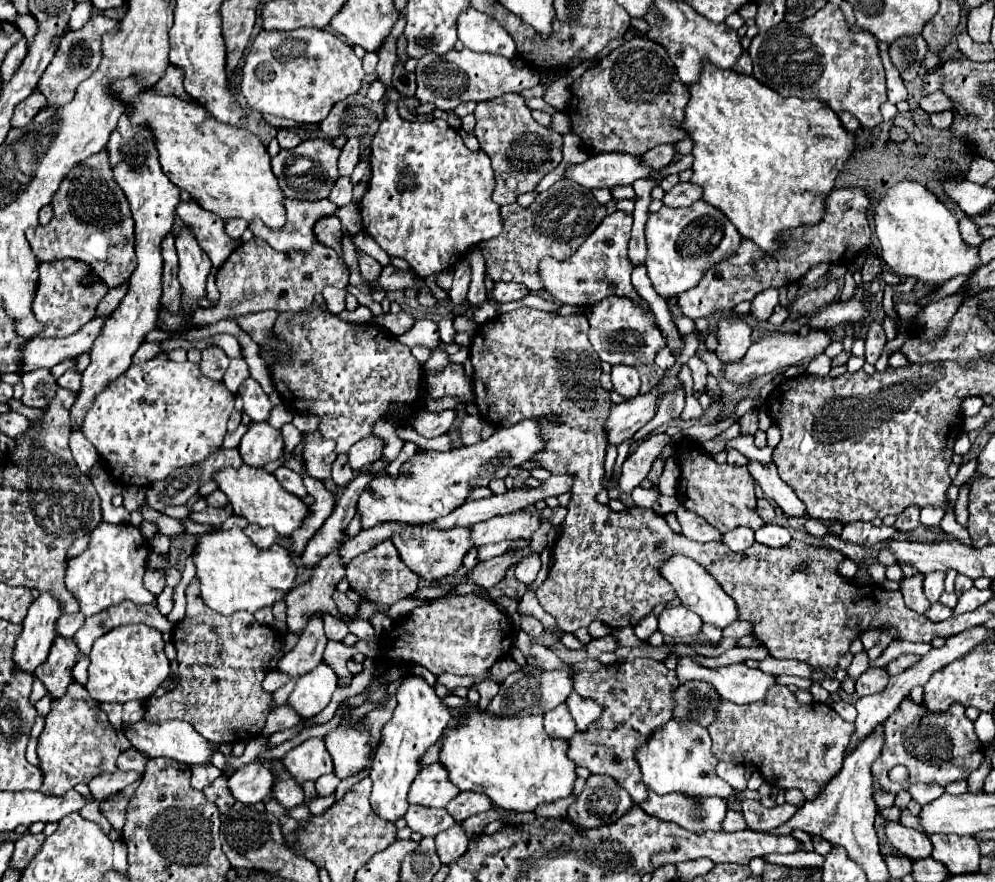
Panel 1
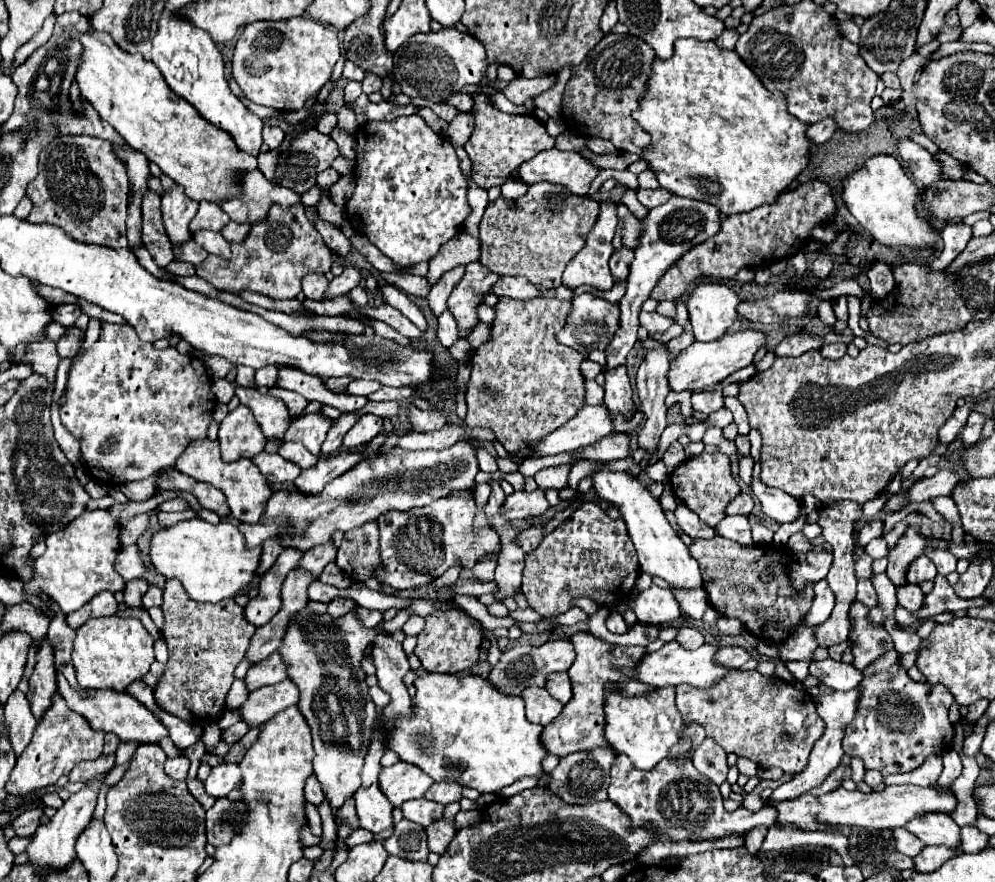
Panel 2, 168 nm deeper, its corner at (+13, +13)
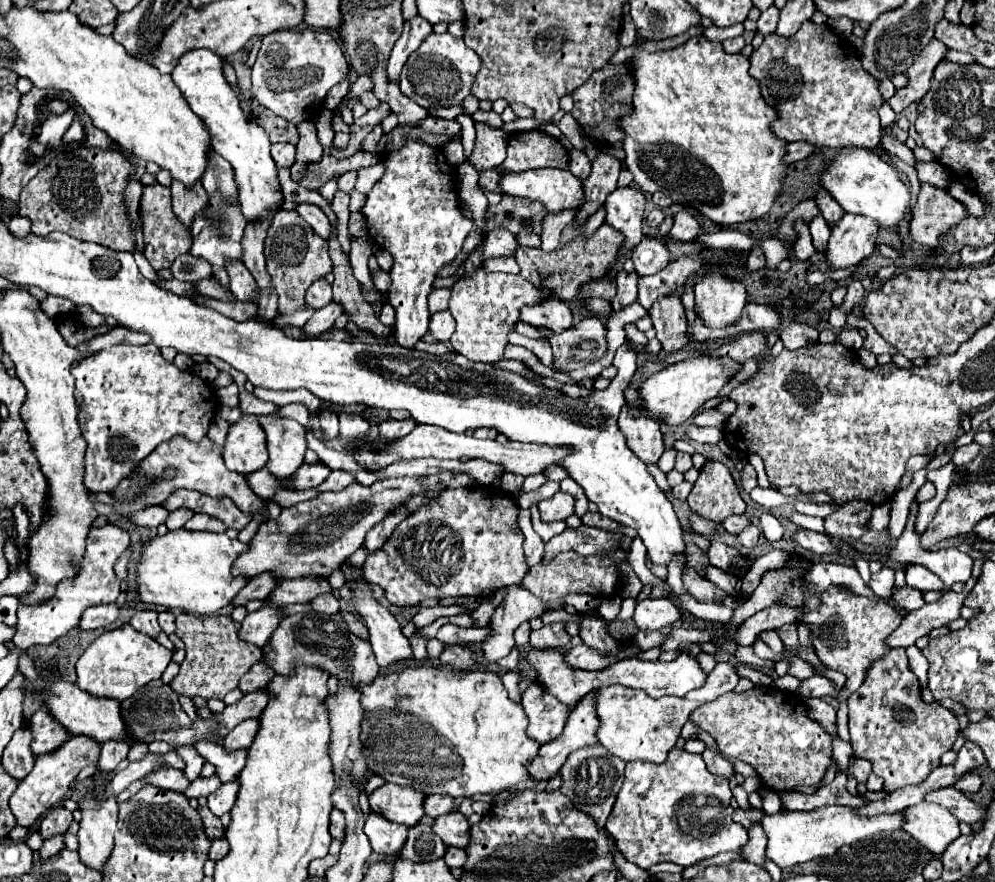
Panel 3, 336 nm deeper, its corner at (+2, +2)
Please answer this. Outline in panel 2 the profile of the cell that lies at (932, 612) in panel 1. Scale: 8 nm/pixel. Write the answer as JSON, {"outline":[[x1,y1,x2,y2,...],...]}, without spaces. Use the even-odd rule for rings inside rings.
{"outline":[[902,585,896,589,898,593,898,605,902,605,904,609,908,609,910,613,918,613,918,609,922,609,922,599,926,597,922,593,922,589,918,585]]}

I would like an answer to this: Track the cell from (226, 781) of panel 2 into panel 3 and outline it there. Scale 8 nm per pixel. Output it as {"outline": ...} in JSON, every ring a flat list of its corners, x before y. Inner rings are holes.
{"outline":[[237,782,219,786,213,794,207,796,207,808,209,808,215,816,227,814,227,812,233,808,235,800,237,800,237,792,239,792,239,784,237,784]]}

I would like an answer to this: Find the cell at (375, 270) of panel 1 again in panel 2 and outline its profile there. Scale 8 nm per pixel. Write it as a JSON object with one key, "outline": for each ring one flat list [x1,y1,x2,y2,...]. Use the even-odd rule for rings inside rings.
{"outline":[[318,219,318,221,316,221,316,229,318,229,318,233,322,235,322,239,326,241,326,245,328,245,332,251,342,253,342,257,346,257,346,255,352,253,352,243,350,243,350,239,348,239,338,227,334,227,334,225,330,225,330,223]]}

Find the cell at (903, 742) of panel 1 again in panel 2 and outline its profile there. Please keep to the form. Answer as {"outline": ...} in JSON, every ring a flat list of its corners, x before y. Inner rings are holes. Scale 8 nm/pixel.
{"outline":[[892,649,866,667,860,691,858,715,846,727,842,749,848,757,862,759,866,769,878,769,882,775,912,771,928,755,952,749,954,725,948,719,948,709,954,703,952,693,944,685,912,681,898,663,898,651]]}

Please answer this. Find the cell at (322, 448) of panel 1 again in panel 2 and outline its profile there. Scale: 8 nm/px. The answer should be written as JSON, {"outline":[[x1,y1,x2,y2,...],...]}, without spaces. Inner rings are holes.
{"outline":[[322,413,314,415,300,415,292,419,290,429,286,429,284,441,298,441,302,443,312,455,320,455,320,447,326,439,326,433,330,429,330,419]]}

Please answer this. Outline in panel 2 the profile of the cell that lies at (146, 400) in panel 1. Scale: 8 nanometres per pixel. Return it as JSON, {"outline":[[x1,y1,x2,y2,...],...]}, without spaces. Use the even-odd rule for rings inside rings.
{"outline":[[104,323,100,339,86,349,70,369,66,403,60,409,60,419,78,439,90,475,106,485,122,485,126,481,146,479,172,465,190,441,206,439,214,407,216,397,212,393,212,377,198,357,180,355,176,347,158,351,152,343,140,341,134,327,128,323]]}

